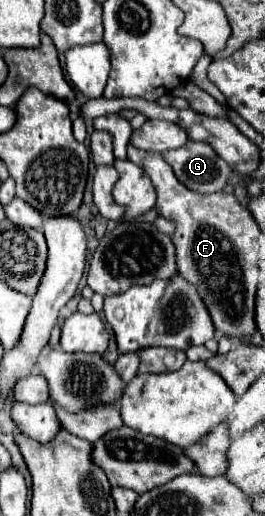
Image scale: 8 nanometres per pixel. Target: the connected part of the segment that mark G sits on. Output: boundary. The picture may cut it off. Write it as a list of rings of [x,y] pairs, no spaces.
[[[187,141],[183,147],[163,153],[163,157],[171,163],[177,179],[199,193],[223,191],[231,175],[231,167],[207,141]]]

